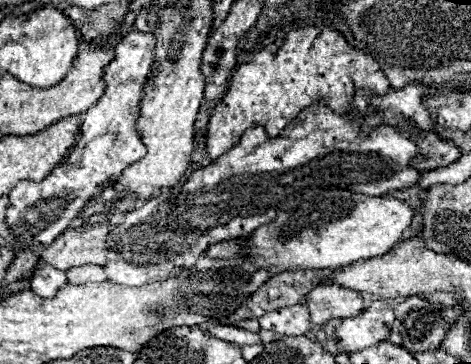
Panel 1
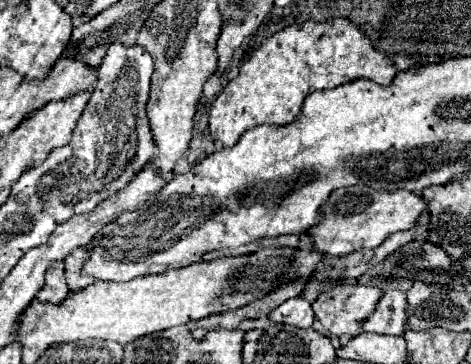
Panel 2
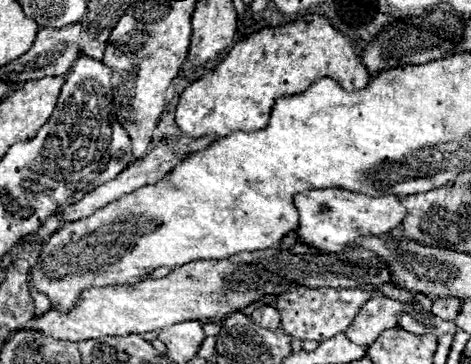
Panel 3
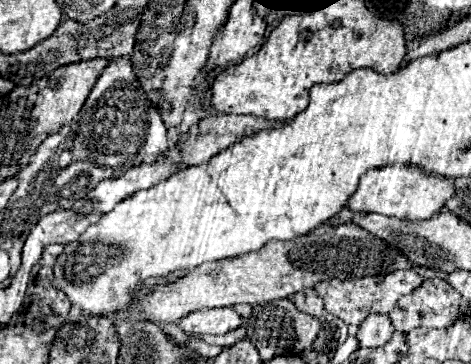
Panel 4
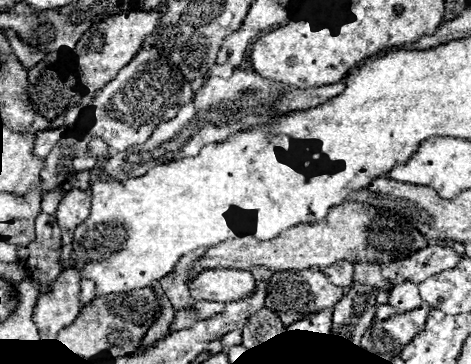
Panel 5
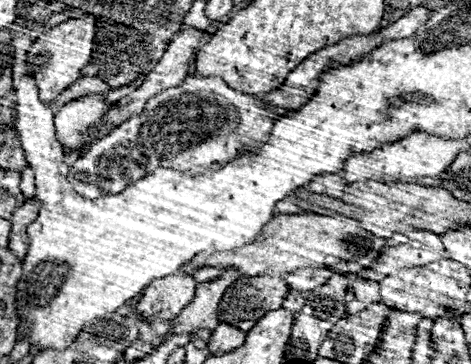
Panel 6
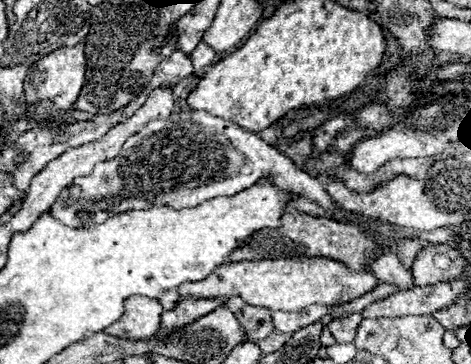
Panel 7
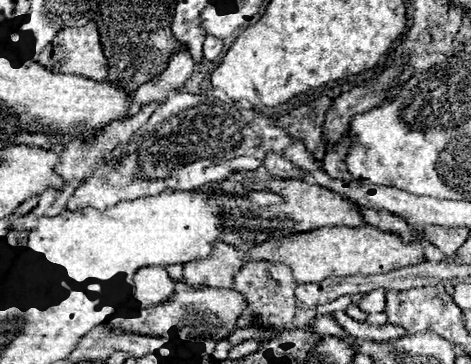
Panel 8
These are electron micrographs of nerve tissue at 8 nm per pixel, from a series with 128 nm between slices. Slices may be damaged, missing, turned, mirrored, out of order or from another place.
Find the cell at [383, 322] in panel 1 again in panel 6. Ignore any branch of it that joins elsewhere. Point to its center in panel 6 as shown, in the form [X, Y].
[439, 290]

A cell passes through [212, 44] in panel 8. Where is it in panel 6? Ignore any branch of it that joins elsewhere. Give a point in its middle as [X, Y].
[219, 4]

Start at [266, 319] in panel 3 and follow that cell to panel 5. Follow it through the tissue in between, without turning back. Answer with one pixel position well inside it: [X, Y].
[341, 273]

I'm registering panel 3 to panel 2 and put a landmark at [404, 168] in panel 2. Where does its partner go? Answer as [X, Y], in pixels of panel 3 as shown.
[370, 179]

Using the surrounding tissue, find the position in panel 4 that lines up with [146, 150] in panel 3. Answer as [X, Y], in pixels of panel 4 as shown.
[180, 141]

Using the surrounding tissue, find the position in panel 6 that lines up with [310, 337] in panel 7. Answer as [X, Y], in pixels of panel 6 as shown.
[336, 290]

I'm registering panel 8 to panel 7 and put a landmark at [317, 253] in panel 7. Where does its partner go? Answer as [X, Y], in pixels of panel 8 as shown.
[336, 232]

